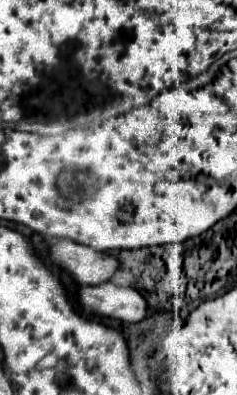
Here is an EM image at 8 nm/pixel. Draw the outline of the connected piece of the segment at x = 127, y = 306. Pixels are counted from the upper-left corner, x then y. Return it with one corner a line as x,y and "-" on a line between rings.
113,282
79,286
79,302
87,312
97,316
123,322
141,322
147,318
147,300
135,288
119,288

